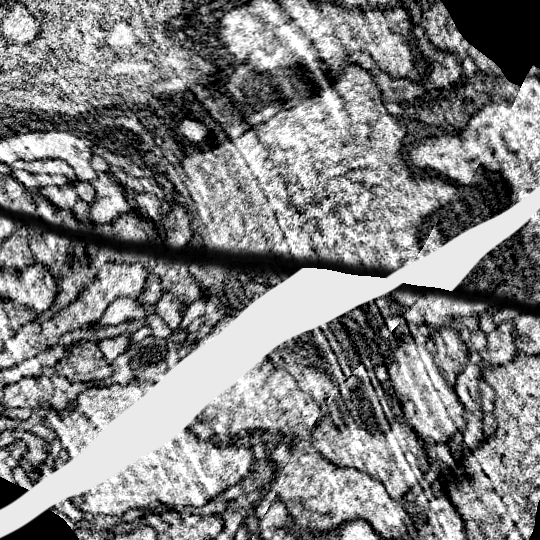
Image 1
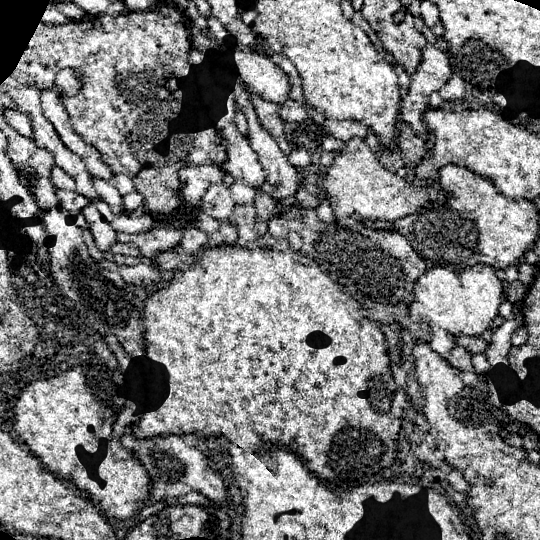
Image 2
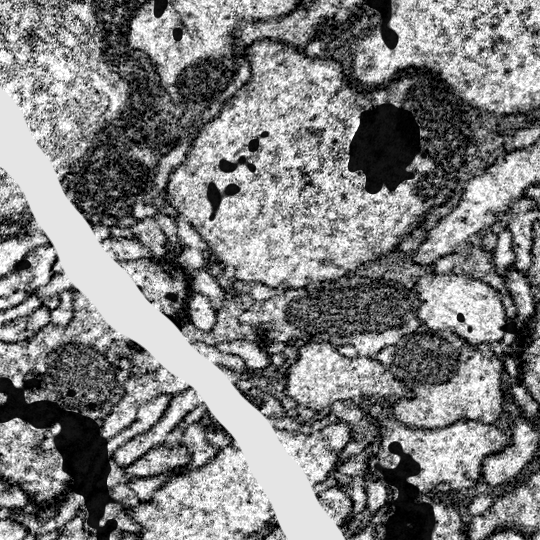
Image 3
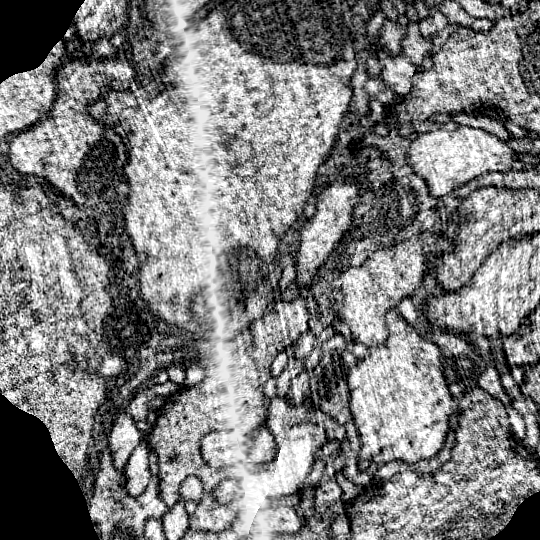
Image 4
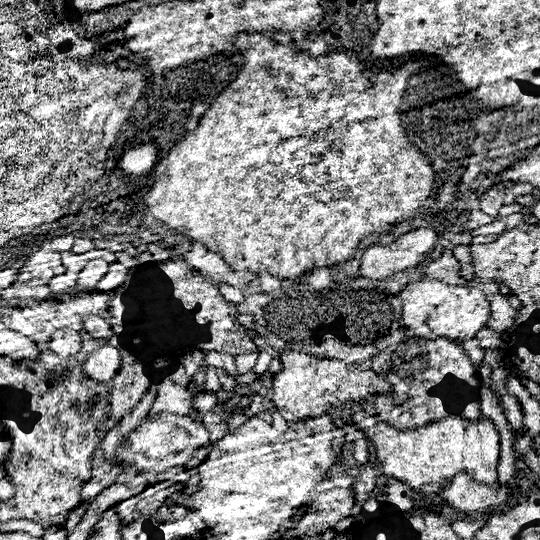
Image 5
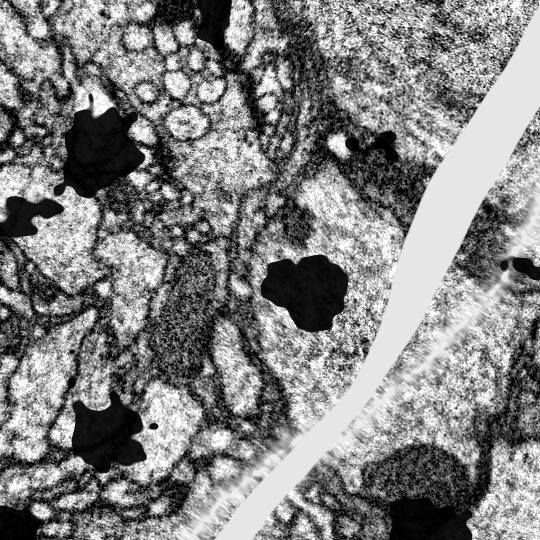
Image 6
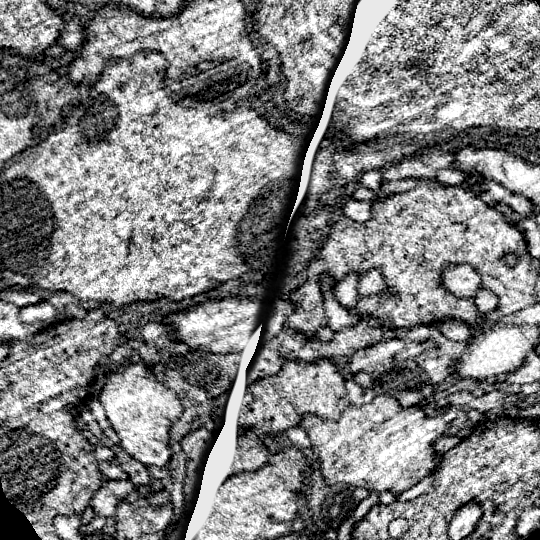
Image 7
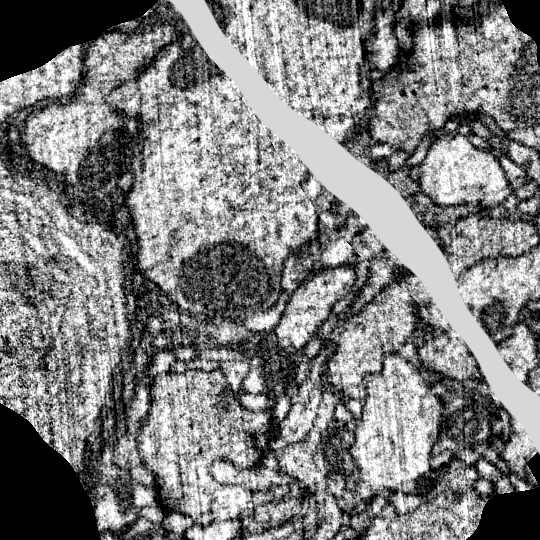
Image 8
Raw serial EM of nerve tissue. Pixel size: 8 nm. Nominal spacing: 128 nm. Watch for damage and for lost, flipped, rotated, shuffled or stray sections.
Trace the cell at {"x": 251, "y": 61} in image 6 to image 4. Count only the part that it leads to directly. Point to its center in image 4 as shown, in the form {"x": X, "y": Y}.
{"x": 122, "y": 521}

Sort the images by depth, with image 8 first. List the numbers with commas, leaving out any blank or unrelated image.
8, 7, 4, 6, 5, 1, 3, 2

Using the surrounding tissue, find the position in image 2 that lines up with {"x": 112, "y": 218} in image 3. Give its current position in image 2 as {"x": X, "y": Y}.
{"x": 109, "y": 255}

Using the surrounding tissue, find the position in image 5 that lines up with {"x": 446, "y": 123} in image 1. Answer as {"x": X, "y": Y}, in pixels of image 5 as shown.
{"x": 357, "y": 33}

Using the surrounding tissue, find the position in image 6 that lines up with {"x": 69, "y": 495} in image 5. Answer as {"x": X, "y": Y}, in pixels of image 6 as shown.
{"x": 87, "y": 36}

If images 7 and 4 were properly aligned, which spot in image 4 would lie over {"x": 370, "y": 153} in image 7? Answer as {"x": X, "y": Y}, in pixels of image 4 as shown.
{"x": 144, "y": 372}

